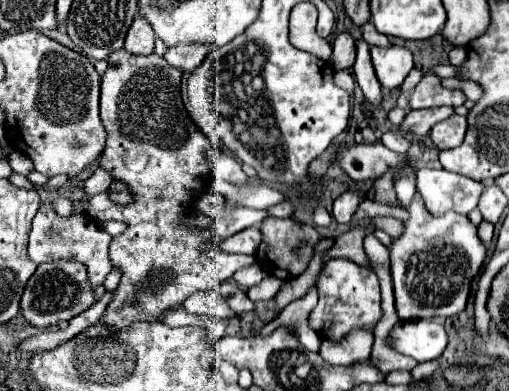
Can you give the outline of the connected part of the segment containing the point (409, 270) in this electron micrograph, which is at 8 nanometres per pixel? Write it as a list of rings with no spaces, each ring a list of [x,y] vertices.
[[[416,191],[410,205],[404,207],[398,199],[392,207],[400,207],[408,213],[404,219],[404,233],[392,239],[390,245],[390,265],[396,297],[396,313],[400,321],[454,315],[464,309],[470,293],[470,281],[476,277],[484,257],[486,247],[476,235],[476,227],[466,215],[446,211],[444,215],[432,215],[424,207],[424,199]]]

